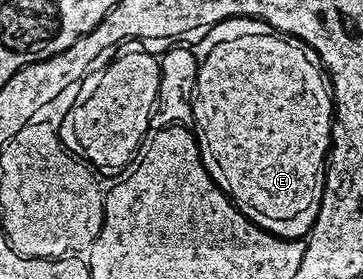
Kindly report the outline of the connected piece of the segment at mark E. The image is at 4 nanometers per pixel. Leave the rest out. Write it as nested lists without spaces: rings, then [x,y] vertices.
[[[268,34],[272,35],[236,35],[233,39],[224,39],[221,43],[214,44],[212,48],[209,46],[205,50],[204,57],[200,60],[200,66],[196,69],[196,82],[192,85],[192,123],[196,127],[196,140],[206,148],[210,177],[231,197],[234,206],[247,209],[250,218],[263,227],[280,226],[290,229],[290,227],[298,226],[304,219],[304,227],[311,229],[320,208],[322,187],[318,180],[322,175],[321,168],[325,166],[330,154],[334,99],[330,94],[329,84],[322,74],[321,64],[309,48],[299,42],[289,41],[279,34]]]

